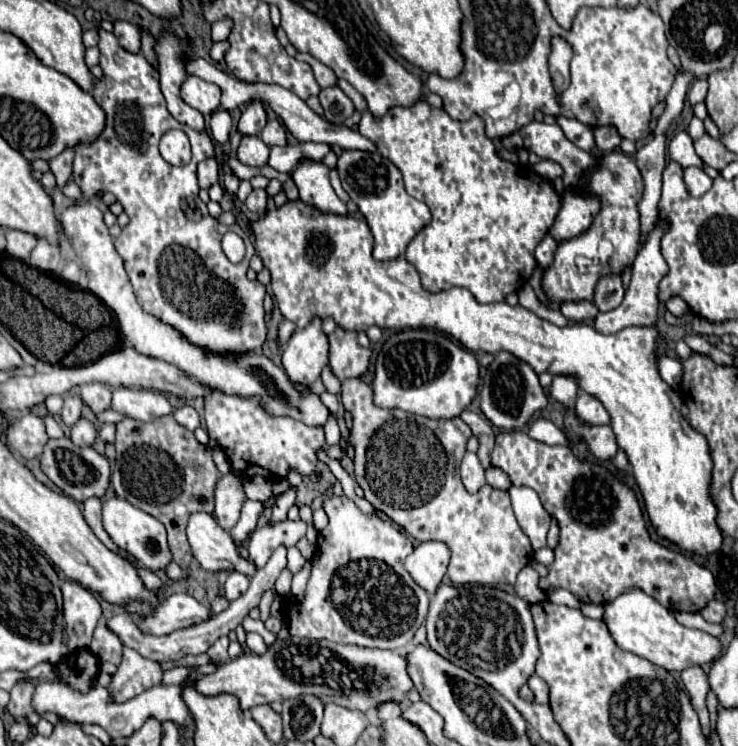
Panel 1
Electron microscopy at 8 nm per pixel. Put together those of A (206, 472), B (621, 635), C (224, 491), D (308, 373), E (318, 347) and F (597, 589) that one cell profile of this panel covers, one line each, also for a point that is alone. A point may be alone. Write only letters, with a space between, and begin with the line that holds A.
A
B
C
D E
F

